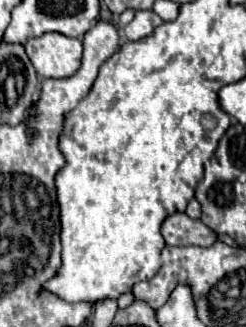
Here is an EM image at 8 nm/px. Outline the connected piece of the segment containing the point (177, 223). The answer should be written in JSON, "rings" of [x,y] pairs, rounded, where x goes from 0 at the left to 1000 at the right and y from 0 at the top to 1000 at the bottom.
{"rings":[[[752,651],[687,657],[654,688],[654,719],[679,749],[817,749],[858,755],[882,737],[882,713],[825,688],[809,670],[768,670]]]}

